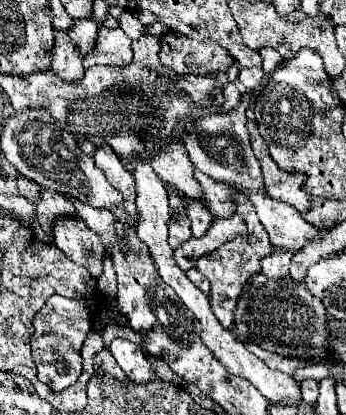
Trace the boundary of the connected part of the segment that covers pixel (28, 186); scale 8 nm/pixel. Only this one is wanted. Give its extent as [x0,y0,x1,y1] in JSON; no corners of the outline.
[18,176,40,202]

